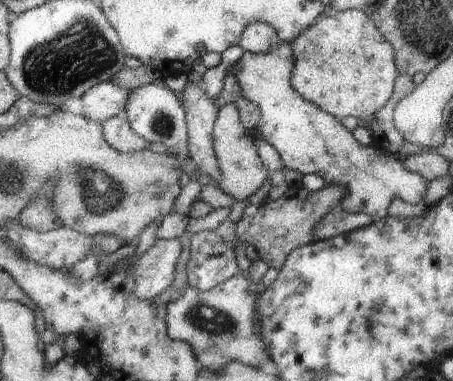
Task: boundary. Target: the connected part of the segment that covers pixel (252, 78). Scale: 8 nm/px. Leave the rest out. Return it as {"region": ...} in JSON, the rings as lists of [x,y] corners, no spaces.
{"region":[[[280,42],[265,54],[243,53],[231,68],[227,68],[227,74],[235,78],[241,96],[259,108],[255,135],[264,138],[276,150],[282,168],[302,175],[315,174],[325,185],[341,185],[343,195],[339,208],[347,213],[366,214],[375,222],[387,216],[391,202],[421,203],[428,182],[409,172],[402,161],[376,145],[361,146],[338,119],[303,100],[291,88],[291,70],[293,56],[291,45],[286,42]]]}

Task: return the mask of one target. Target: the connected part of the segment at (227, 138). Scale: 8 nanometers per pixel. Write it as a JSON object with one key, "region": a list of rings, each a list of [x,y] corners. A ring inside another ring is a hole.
{"region":[[[225,104],[217,109],[217,114],[211,131],[212,148],[221,174],[219,188],[223,194],[233,200],[242,201],[253,195],[267,180],[268,169],[261,163],[253,143],[254,136],[248,133],[239,120],[239,113],[233,104]]]}

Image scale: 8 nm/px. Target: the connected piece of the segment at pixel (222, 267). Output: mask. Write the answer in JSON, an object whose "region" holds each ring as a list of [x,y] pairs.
{"region":[[[201,230],[192,235],[189,260],[186,265],[188,282],[201,291],[241,273],[232,245],[215,231]]]}

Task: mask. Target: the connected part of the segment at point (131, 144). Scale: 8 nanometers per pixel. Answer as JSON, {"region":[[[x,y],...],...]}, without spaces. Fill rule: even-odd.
{"region":[[[125,115],[110,118],[102,123],[103,134],[105,140],[123,154],[131,154],[131,152],[141,152],[149,149],[151,142],[146,137],[141,136],[129,124],[129,120]]]}

